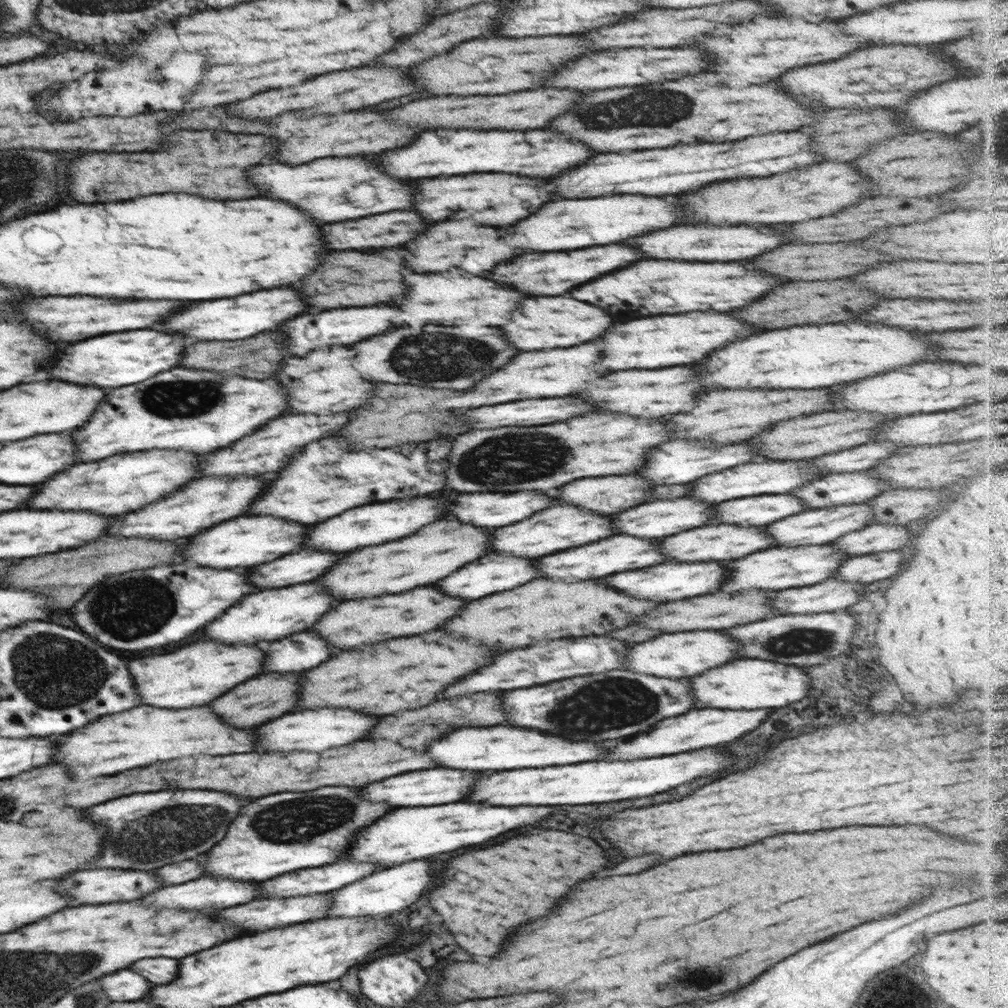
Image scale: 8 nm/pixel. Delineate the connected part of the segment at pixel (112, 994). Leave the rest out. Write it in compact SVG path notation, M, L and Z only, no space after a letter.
M118 970L114 974L102 976L98 980L98 984L102 986L104 994L108 994L108 998L112 1002L132 1002L132 1000L140 1000L150 990L148 980L144 980L140 974L136 974L132 970Z

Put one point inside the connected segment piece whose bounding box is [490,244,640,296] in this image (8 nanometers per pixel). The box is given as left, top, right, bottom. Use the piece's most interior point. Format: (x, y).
(545, 274)

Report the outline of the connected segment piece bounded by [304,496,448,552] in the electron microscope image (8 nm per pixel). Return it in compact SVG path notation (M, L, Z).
M420 496L420 498L408 498L408 500L396 500L396 502L382 502L372 506L358 506L354 510L348 510L344 514L338 514L336 518L328 518L320 524L314 524L308 540L304 546L308 548L320 548L322 552L350 552L358 550L370 544L382 544L392 542L404 536L414 534L424 524L430 524L440 518L442 504L448 496Z

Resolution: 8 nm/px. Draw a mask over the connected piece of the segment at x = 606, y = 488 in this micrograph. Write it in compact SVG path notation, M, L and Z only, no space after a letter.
M604 476L604 478L582 478L576 482L570 482L568 486L560 486L560 488L552 488L548 492L548 496L562 500L564 504L574 504L580 506L584 510L592 510L598 514L616 514L622 512L630 506L638 506L644 504L646 498L650 496L652 484L643 478L643 476Z

